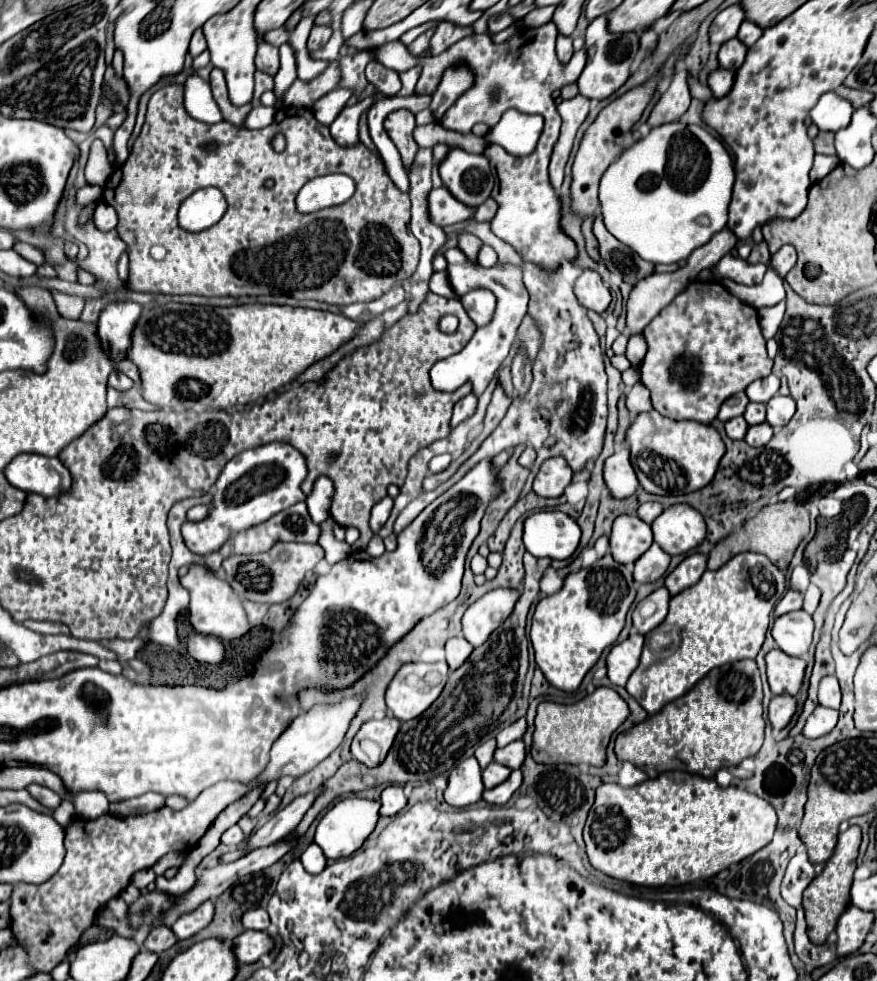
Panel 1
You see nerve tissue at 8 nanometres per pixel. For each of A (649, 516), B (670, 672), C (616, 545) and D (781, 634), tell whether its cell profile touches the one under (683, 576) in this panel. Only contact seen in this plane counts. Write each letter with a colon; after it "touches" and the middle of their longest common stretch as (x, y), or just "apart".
A: apart
B: touches (690, 585)
C: apart
D: apart

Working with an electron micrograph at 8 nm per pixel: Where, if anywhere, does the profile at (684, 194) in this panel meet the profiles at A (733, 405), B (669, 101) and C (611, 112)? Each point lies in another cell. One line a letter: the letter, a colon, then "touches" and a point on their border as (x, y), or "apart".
A: apart
B: touches (665, 123)
C: touches (605, 171)

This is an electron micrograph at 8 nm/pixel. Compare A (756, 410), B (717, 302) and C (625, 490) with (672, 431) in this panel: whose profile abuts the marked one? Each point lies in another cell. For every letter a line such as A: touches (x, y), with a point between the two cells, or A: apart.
A: apart
B: touches (680, 420)
C: touches (632, 465)

